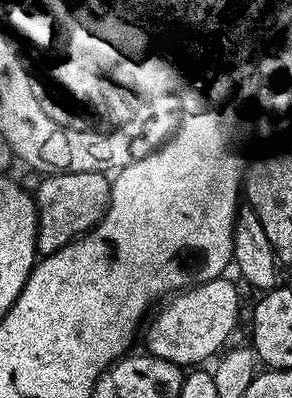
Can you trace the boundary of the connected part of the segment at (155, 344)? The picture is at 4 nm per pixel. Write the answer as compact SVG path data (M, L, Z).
M225 279L196 284L184 292L170 295L156 309L157 317L148 321L149 329L148 324L144 329L143 340L145 336L148 355L158 356L178 366L201 366L204 360L212 361L230 343L229 335L236 330L237 315L241 312L241 296L236 286Z

